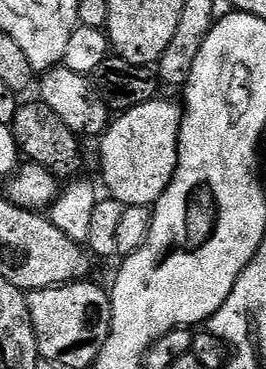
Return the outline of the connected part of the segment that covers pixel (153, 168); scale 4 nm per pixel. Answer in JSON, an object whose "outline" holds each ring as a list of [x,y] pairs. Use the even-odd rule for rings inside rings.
{"outline":[[[155,97],[152,102],[146,102],[141,104],[137,108],[132,110],[122,111],[108,125],[107,129],[103,131],[101,137],[98,139],[99,142],[99,166],[103,169],[103,182],[107,185],[106,193],[117,199],[123,207],[125,206],[150,206],[154,207],[155,201],[162,196],[165,192],[165,188],[169,188],[169,184],[173,180],[173,176],[177,172],[179,167],[179,133],[181,132],[181,124],[183,123],[183,112],[178,101],[175,102],[162,102],[162,97]]]}

